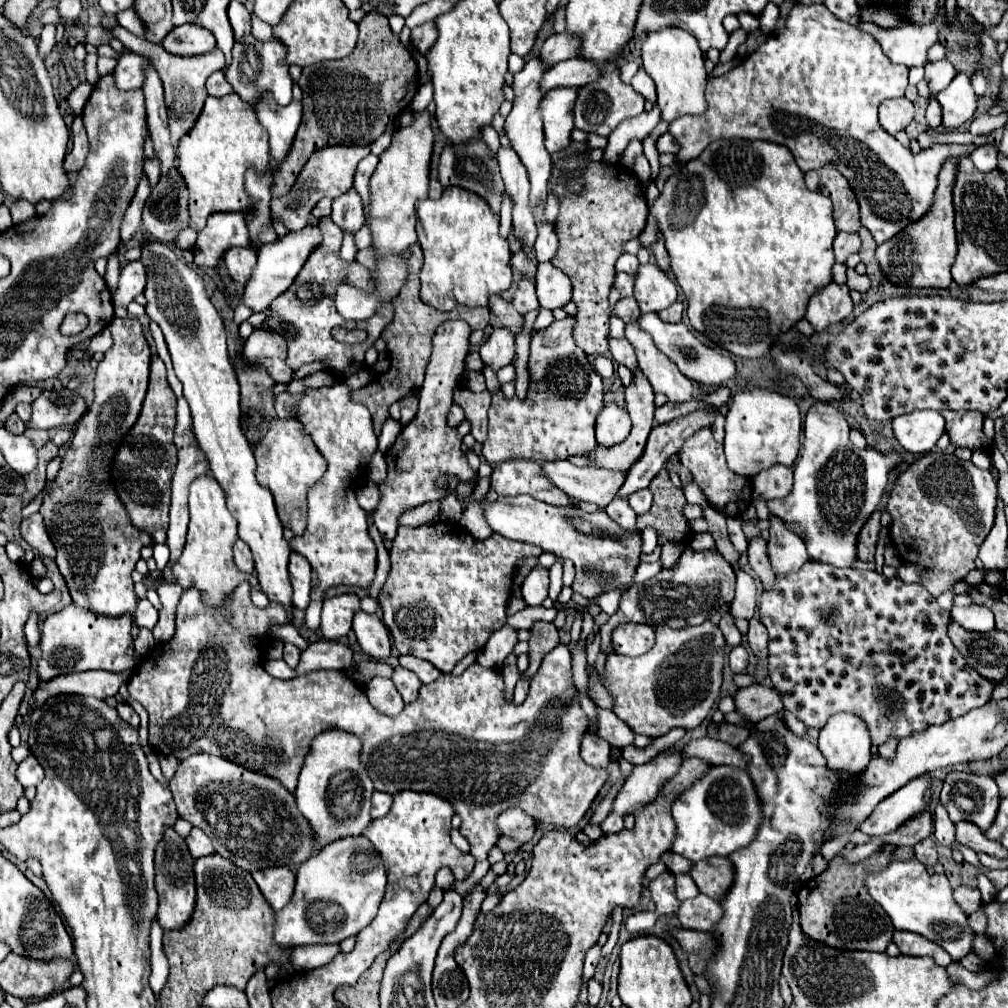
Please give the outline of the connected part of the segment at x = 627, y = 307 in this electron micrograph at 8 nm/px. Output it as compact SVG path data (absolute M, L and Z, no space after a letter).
M634 297L620 299L620 301L614 305L614 313L616 313L624 323L630 323L630 321L634 321L634 319L640 317L640 309L638 309L638 303L634 301Z

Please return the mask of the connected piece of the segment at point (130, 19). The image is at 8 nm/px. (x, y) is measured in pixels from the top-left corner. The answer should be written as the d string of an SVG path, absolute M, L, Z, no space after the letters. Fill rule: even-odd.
M126 9L126 11L118 13L117 21L122 27L126 27L130 33L134 33L134 35L138 35L138 37L144 37L146 29L144 29L142 21L138 19L138 15L134 13L134 9Z

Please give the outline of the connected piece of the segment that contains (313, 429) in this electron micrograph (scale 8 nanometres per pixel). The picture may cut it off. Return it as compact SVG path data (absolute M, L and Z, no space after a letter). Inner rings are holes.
M346 383L308 389L304 393L306 395L298 407L298 419L304 425L302 429L326 457L328 471L308 493L308 527L304 535L290 541L290 547L310 559L310 565L320 579L320 587L312 593L312 599L322 601L322 593L328 587L350 585L368 589L374 581L376 545L368 535L366 511L356 503L356 485L364 479L366 465L378 449L378 439L372 431L370 411L364 405L350 401L350 389Z

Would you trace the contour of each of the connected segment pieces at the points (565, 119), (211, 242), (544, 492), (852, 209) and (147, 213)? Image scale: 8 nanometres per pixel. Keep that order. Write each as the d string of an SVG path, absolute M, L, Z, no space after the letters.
M578 87L574 89L550 89L542 101L542 119L546 133L546 149L550 153L562 151L570 145L570 133L574 129L574 103Z
M214 213L198 233L194 245L194 265L214 269L218 257L230 247L248 245L248 229L242 213Z
M506 461L502 465L494 467L492 473L492 489L496 489L502 497L514 497L514 495L532 495L538 501L558 505L558 507L570 507L570 497L562 493L542 471L542 465L536 461Z
M824 165L822 169L808 171L804 173L804 179L810 191L822 193L832 199L834 221L838 231L846 231L846 233L860 231L862 223L860 223L860 207L856 195L852 193L846 177L834 165Z
M176 169L160 177L142 211L144 229L158 241L170 243L190 223L188 189Z

